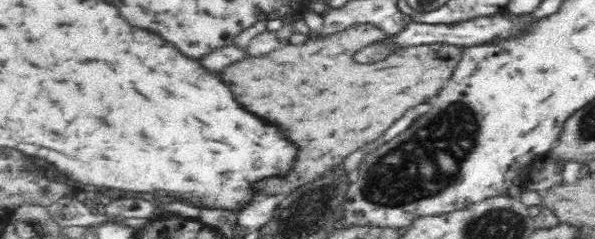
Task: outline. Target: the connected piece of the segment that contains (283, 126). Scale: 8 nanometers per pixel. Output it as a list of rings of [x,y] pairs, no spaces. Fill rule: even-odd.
[[[357,24],[336,34],[328,34],[325,39],[307,41],[303,45],[285,45],[275,49],[263,57],[247,57],[223,69],[221,79],[227,83],[235,95],[235,101],[243,105],[249,113],[261,117],[269,125],[275,125],[287,141],[293,141],[299,149],[293,169],[285,177],[271,177],[257,181],[253,185],[255,191],[265,195],[281,195],[289,193],[296,187],[315,181],[317,177],[341,163],[349,153],[357,151],[365,143],[381,137],[393,121],[397,121],[407,109],[425,103],[429,97],[439,93],[443,81],[453,75],[457,61],[461,59],[460,46],[452,45],[419,45],[419,47],[403,47],[393,53],[393,57],[359,65],[353,61],[353,53],[361,47],[385,39],[388,35],[370,24]]]

